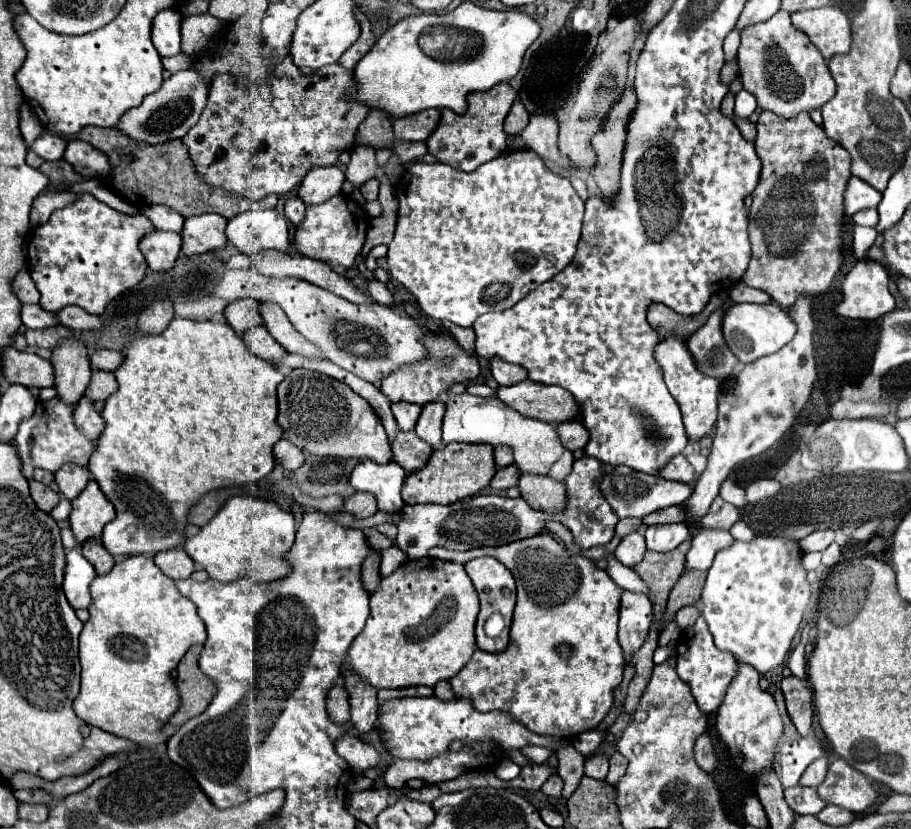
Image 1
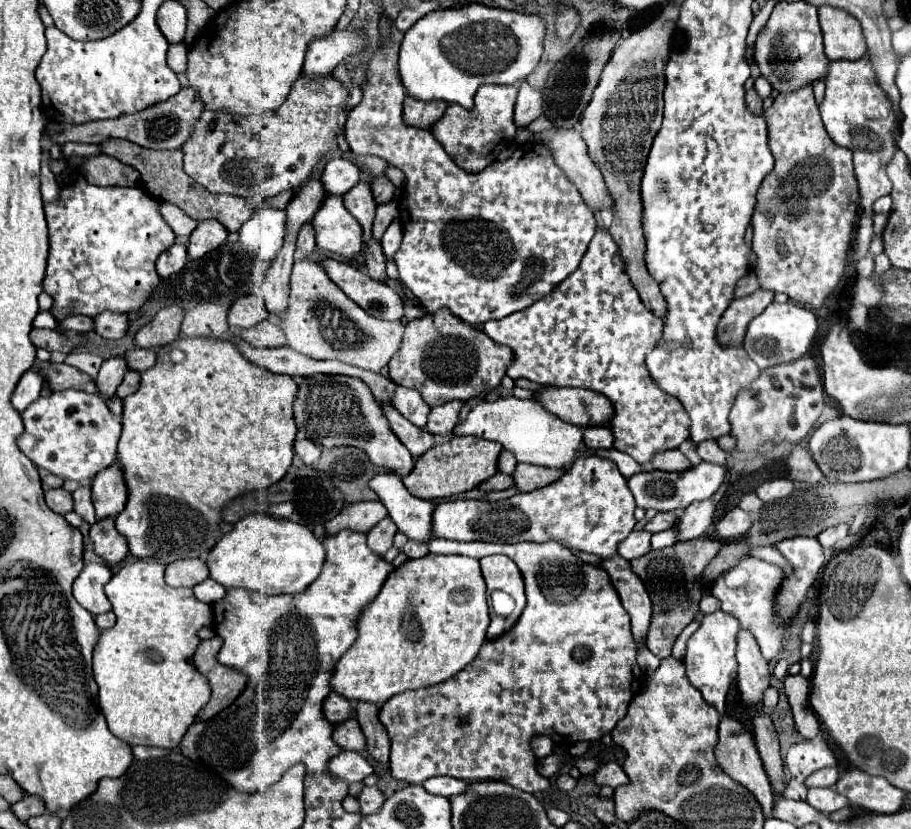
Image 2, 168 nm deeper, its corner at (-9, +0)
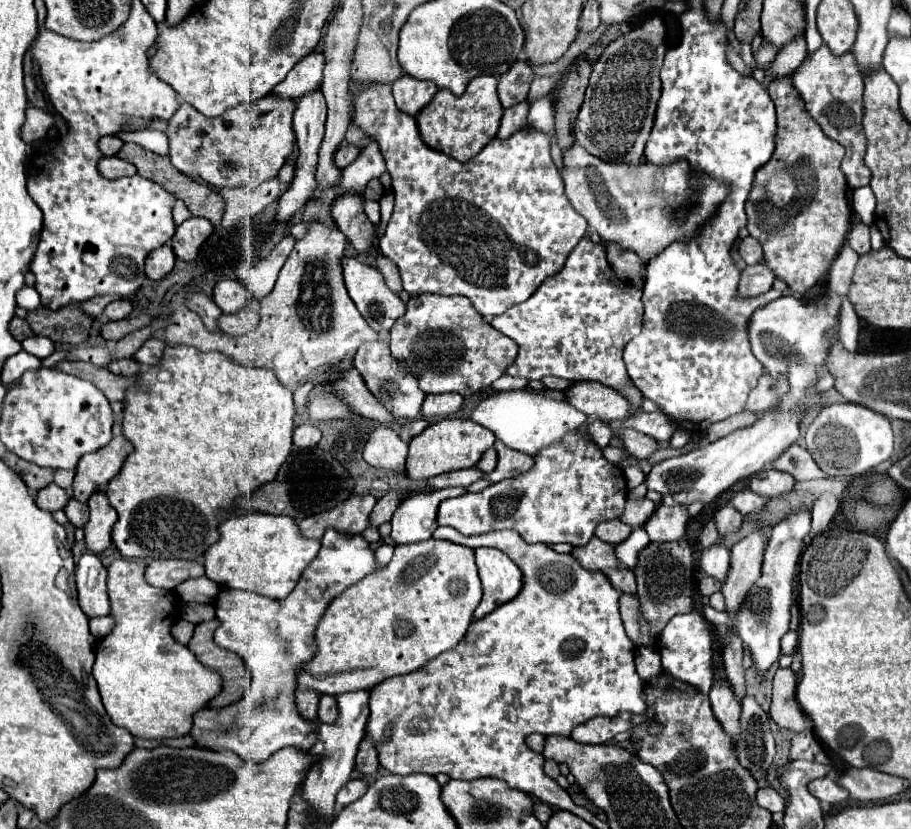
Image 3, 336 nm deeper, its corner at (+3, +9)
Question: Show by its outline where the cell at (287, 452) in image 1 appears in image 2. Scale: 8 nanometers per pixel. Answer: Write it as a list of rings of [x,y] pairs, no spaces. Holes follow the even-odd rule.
[[[296,439],[294,451],[306,465],[314,465],[320,459],[320,447],[314,445],[314,441],[310,439]]]

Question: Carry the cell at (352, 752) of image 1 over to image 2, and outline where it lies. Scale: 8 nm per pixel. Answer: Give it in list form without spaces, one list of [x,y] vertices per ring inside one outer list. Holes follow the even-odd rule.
[[[346,719],[338,725],[334,725],[334,743],[338,743],[342,749],[350,749],[350,751],[364,751],[366,749],[366,739],[362,735],[362,729],[358,725],[356,719]]]

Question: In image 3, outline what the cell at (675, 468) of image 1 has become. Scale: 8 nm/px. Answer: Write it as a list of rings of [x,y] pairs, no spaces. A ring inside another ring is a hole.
[[[630,428],[622,430],[622,440],[624,440],[624,448],[636,458],[650,458],[658,450],[658,442],[654,438]]]

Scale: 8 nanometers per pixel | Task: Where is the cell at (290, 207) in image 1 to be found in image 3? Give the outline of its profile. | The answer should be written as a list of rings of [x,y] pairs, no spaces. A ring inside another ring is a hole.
[[[286,234],[284,240],[280,240],[280,244],[272,250],[272,254],[266,260],[256,262],[256,264],[238,266],[238,270],[236,270],[238,278],[250,292],[250,300],[260,300],[262,296],[266,296],[272,290],[272,286],[278,278],[278,272],[284,266],[288,254],[292,252],[294,244],[296,244],[296,240],[290,234]]]

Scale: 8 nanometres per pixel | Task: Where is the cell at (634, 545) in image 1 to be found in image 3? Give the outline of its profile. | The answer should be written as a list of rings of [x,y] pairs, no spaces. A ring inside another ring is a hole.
[[[608,520],[608,522],[602,522],[598,528],[596,528],[596,536],[608,544],[618,544],[618,542],[624,542],[628,536],[630,536],[632,528],[626,526],[624,522],[620,520]]]

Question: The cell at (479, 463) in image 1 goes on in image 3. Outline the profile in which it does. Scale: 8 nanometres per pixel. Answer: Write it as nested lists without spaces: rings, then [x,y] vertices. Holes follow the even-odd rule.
[[[446,418],[430,424],[422,434],[414,436],[410,442],[410,454],[406,460],[406,474],[412,480],[428,480],[432,476],[472,468],[478,464],[480,456],[494,444],[494,434],[480,424],[464,418]]]

